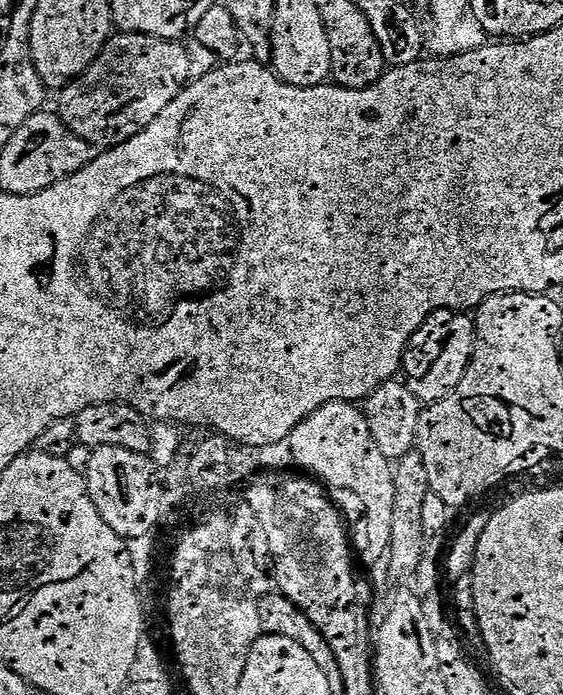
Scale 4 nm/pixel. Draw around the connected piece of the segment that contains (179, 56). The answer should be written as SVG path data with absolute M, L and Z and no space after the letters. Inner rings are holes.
M113 35L83 77L59 93L60 119L78 138L100 150L116 148L134 138L189 83L193 75L192 60L182 45L157 36Z

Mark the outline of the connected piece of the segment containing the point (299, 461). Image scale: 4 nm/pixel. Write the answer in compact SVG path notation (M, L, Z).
M332 400L310 414L288 435L286 448L292 451L297 469L311 474L325 485L333 484L349 492L346 520L353 538L353 549L360 555L372 555L375 548L384 557L389 551L390 526L394 514L394 468L378 450L370 434L363 411L355 403Z

